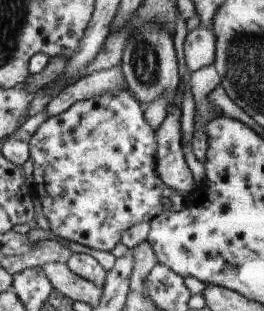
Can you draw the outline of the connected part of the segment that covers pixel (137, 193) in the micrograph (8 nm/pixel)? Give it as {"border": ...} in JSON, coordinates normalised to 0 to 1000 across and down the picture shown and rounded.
{"border":[[[492,289],[299,322],[239,363],[174,383],[110,463],[129,531],[117,608],[155,637],[186,733],[269,781],[303,781],[326,804],[428,807],[481,736],[568,717],[625,675],[610,633],[633,595],[595,550],[595,428],[553,386],[549,347]]]}

